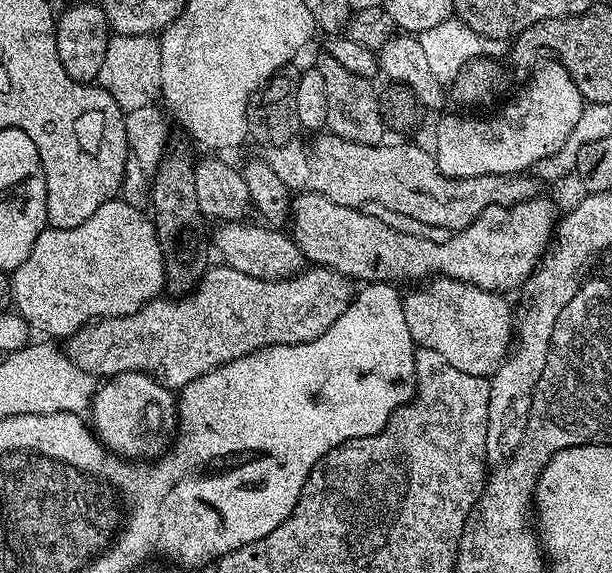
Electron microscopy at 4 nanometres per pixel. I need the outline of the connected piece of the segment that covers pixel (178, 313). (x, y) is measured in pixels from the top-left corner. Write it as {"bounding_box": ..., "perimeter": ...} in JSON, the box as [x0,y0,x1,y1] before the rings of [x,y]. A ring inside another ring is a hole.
{"bounding_box":[67,265,355,389],"perimeter":[[[224,265],[210,266],[197,288],[177,298],[158,297],[144,303],[135,313],[99,319],[68,336],[67,355],[72,363],[94,377],[112,377],[128,371],[144,371],[160,378],[170,389],[180,389],[211,369],[235,361],[252,351],[271,345],[291,345],[315,341],[349,308],[355,294],[354,280],[330,267],[309,265],[288,279],[256,279]]]}

